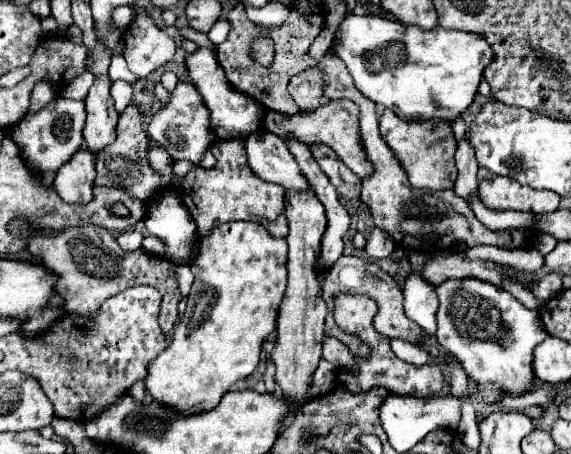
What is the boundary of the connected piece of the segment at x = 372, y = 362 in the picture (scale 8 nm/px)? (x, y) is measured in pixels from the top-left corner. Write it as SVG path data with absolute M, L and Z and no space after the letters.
M371 333L363 335L363 337L367 337L363 341L373 341L371 343L373 351L371 351L371 355L367 359L357 357L359 375L347 375L347 373L339 371L339 385L343 389L349 389L351 393L363 393L363 391L369 391L373 387L385 387L387 391L391 391L395 395L411 395L411 397L429 397L429 395L437 395L441 391L445 379L443 379L443 373L441 373L439 365L415 367L415 365L405 363L399 357L395 357L387 337L379 335L379 339L371 339Z

